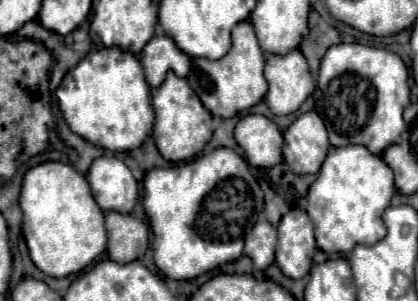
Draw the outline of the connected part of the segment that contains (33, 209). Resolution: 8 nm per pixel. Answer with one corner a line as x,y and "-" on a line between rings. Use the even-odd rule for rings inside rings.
45,161
31,167
21,185
23,237
33,263
51,277
67,277
93,263
107,245
103,211
95,203
89,183
71,165

